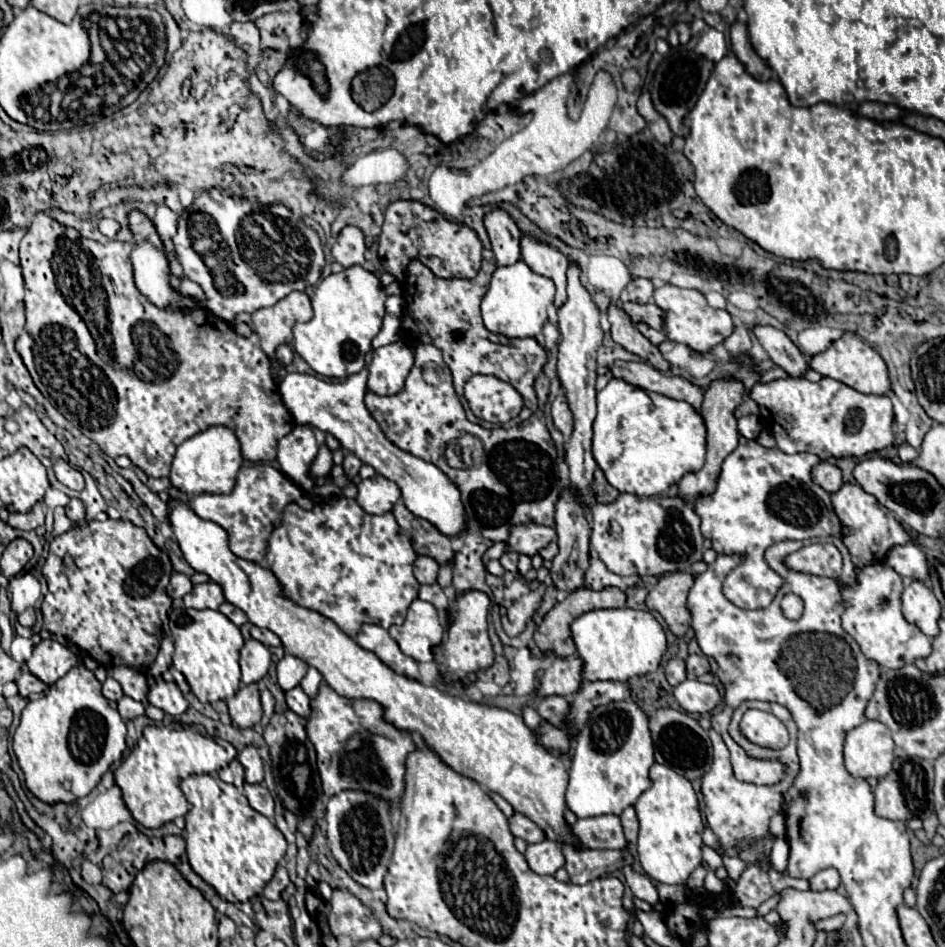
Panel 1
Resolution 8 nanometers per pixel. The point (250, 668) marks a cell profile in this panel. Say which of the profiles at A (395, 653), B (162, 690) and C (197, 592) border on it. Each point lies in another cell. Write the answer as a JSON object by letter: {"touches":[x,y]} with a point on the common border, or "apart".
{"A":"apart","B":"apart","C":"apart"}

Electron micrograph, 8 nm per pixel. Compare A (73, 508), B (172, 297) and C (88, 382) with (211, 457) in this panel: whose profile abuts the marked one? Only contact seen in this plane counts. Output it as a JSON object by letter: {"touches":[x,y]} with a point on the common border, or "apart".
{"A":"apart","B":"apart","C":{"touches":[205,430]}}

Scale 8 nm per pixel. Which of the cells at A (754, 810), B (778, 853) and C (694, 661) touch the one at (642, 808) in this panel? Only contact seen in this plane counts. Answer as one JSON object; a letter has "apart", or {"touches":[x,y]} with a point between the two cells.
{"A":{"touches":[702,814]},"B":"apart","C":"apart"}

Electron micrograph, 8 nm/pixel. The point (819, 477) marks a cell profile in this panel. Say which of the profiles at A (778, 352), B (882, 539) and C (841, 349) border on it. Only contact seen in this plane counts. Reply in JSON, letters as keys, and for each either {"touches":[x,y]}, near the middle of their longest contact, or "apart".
{"A":"apart","B":{"touches":[837,490]},"C":"apart"}

